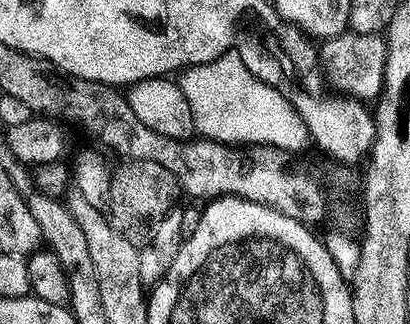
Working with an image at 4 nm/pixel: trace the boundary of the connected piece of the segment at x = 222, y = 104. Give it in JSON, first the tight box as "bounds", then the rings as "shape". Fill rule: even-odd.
{"bounds":[179,50,310,154],"shape":[[[230,50],[221,53],[219,58],[211,62],[192,65],[180,73],[179,83],[183,98],[187,98],[187,106],[191,110],[193,127],[204,139],[216,140],[219,144],[230,146],[268,146],[281,148],[284,152],[297,154],[303,144],[310,143],[310,136],[301,121],[300,116],[292,108],[283,94],[277,89],[265,85],[253,77],[243,66],[237,51]]]}

